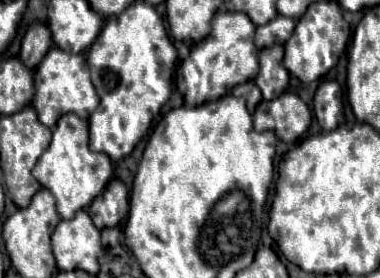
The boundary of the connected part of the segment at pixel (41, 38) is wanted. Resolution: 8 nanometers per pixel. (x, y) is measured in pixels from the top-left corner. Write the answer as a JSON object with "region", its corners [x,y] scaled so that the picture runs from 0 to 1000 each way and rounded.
{"region":[[[87,86],[87,94],[76,94],[76,108],[55,151],[50,209],[76,252],[92,252],[129,173],[134,173],[129,101],[118,86]]]}

